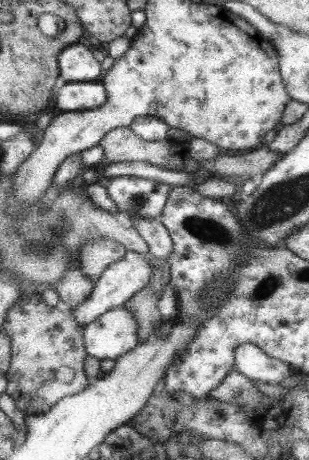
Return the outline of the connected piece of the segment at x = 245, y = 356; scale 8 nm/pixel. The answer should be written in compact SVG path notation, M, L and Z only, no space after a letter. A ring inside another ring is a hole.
M245 343L237 345L233 353L234 367L238 373L264 383L280 384L292 371L286 362L271 358L257 345Z

